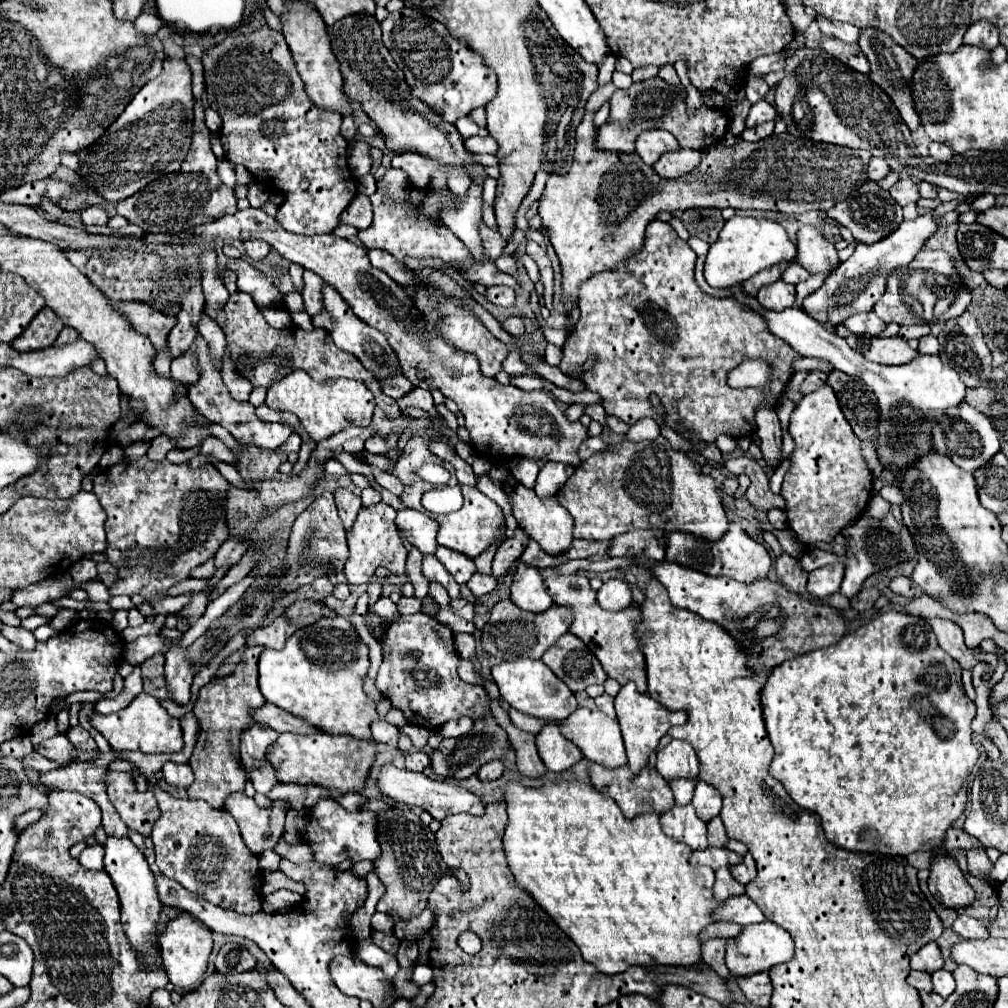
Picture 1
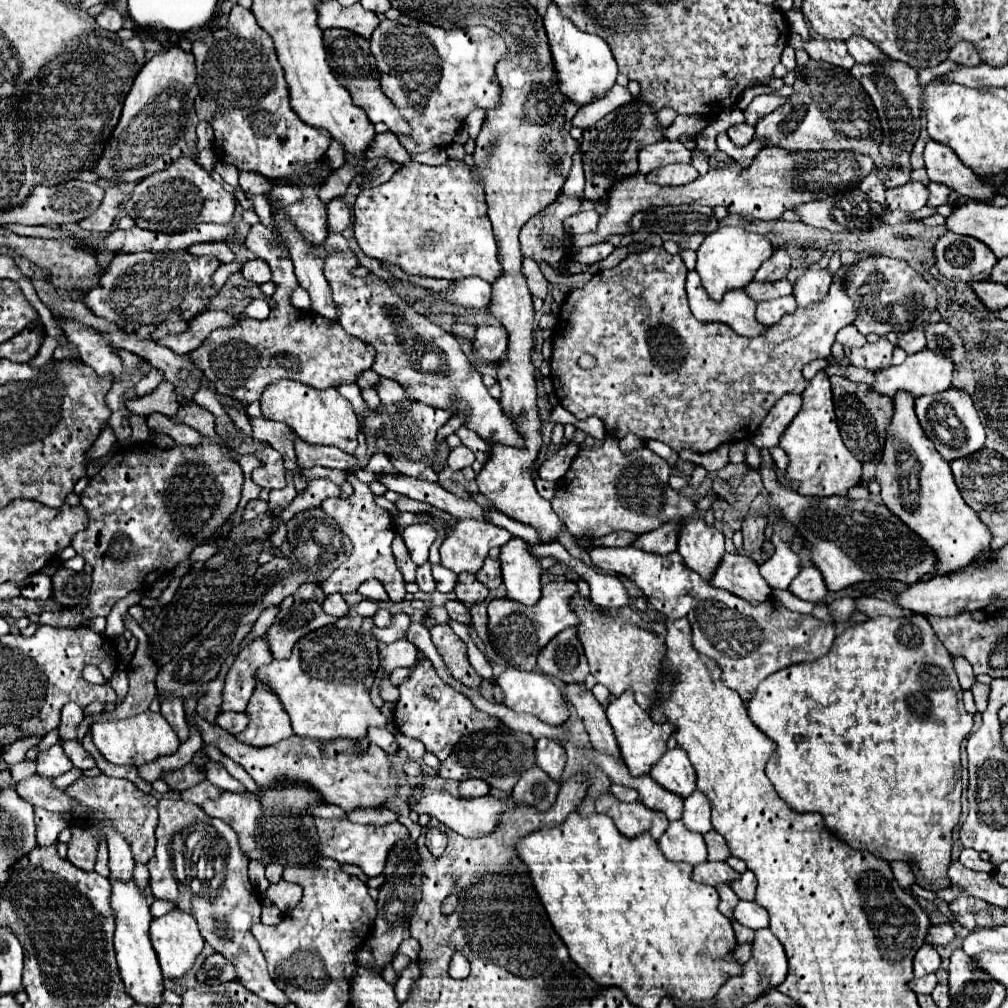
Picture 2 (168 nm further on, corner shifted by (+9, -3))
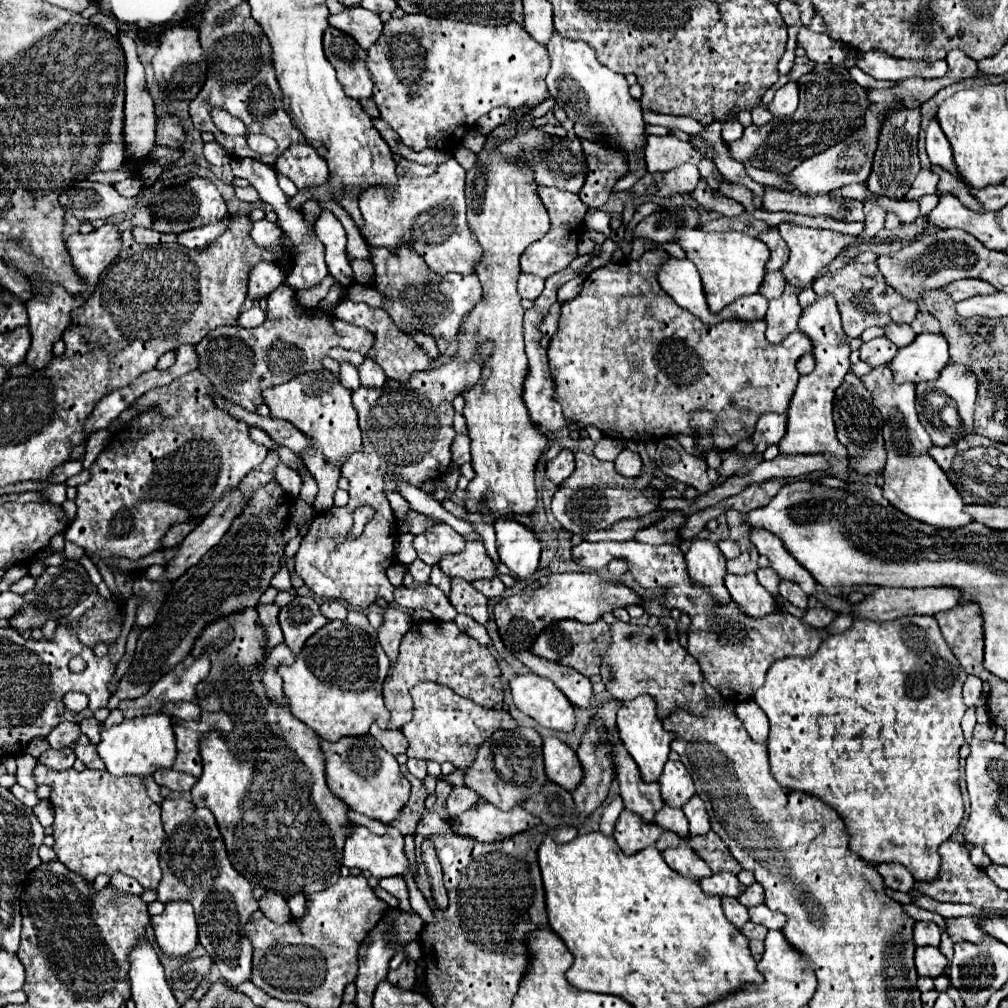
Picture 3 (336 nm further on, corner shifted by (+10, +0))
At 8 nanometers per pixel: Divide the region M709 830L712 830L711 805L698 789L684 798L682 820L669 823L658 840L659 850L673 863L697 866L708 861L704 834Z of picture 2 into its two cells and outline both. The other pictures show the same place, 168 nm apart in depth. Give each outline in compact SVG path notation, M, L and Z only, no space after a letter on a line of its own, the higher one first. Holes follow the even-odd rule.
M699 789L684 798L682 822L689 831L698 834L704 835L712 830L711 805Z
M682 820L669 823L658 840L658 845L665 859L673 863L690 864L690 867L694 867L708 861L704 835L689 831Z

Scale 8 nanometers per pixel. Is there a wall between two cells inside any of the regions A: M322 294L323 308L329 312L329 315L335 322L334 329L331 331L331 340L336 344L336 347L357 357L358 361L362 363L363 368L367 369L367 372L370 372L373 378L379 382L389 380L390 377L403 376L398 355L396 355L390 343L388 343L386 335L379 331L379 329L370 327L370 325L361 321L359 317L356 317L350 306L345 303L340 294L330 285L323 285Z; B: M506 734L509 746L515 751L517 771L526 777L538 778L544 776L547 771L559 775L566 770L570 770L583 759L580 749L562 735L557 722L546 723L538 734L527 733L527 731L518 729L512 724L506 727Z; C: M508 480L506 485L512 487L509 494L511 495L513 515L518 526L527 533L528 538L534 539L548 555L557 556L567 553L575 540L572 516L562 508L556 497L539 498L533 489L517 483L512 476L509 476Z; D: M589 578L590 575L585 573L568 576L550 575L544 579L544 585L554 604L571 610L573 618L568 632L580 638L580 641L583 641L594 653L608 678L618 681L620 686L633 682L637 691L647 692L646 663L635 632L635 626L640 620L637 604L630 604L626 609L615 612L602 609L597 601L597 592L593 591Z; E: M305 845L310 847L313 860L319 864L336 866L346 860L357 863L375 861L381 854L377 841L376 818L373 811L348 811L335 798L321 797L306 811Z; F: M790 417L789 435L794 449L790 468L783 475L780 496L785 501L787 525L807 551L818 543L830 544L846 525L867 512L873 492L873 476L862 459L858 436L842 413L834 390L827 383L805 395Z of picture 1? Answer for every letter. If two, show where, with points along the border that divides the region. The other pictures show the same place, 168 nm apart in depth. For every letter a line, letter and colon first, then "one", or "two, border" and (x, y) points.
A: one
B: two, border (535, 734), (534, 743), (537, 755), (547, 770)
C: one
D: one
E: one
F: one

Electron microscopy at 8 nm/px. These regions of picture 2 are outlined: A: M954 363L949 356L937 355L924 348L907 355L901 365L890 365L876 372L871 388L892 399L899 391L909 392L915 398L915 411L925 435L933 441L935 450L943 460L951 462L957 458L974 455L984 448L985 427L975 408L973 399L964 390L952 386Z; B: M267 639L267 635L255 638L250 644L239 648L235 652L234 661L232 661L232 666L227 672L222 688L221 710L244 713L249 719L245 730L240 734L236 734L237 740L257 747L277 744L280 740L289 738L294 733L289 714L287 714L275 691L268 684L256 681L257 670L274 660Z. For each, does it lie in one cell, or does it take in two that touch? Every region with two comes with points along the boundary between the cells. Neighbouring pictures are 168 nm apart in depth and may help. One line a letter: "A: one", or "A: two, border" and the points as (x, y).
A: two, border (951, 384), (946, 390), (932, 394), (923, 394), (915, 399)
B: two, border (257, 682), (250, 697), (244, 712)

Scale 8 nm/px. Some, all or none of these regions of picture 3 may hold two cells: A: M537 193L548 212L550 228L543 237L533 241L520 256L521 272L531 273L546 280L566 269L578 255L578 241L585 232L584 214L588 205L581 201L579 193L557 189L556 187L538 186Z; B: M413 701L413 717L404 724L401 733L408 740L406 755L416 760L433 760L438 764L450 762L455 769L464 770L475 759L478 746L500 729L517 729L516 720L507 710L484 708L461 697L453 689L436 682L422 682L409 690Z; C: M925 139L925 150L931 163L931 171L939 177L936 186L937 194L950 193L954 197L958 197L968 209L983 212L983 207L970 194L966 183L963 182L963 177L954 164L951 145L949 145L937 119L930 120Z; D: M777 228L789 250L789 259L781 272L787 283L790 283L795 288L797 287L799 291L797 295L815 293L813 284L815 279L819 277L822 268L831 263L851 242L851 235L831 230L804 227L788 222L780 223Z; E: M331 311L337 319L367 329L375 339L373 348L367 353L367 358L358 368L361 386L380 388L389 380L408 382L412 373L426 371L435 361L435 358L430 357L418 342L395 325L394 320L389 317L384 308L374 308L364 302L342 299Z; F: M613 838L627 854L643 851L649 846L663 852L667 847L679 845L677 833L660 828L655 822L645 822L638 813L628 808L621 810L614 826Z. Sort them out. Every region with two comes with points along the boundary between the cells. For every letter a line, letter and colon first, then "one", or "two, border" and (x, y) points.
A: one
B: one
C: two, border (931, 166), (940, 166), (962, 180)
D: one
E: two, border (367, 358), (370, 357), (379, 366), (388, 380)
F: one

